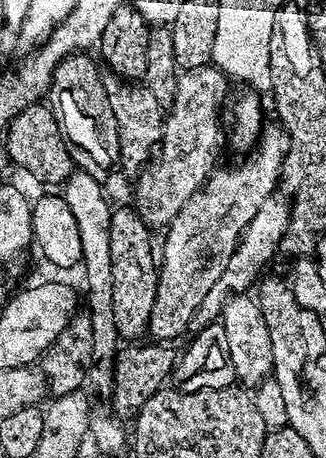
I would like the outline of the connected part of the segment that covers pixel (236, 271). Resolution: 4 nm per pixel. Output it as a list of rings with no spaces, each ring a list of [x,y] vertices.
[[[274,192],[267,196],[267,200],[260,205],[259,212],[252,217],[251,224],[247,224],[247,228],[241,234],[239,244],[235,248],[235,256],[231,256],[231,261],[227,264],[223,276],[219,276],[219,280],[215,280],[215,288],[211,288],[211,292],[207,292],[203,304],[199,304],[192,321],[194,327],[200,328],[218,321],[225,308],[225,303],[229,301],[230,297],[234,294],[246,293],[250,289],[248,286],[251,284],[253,286],[262,277],[261,269],[273,257],[278,257],[281,241],[289,227],[290,205],[290,199],[284,193]]]

